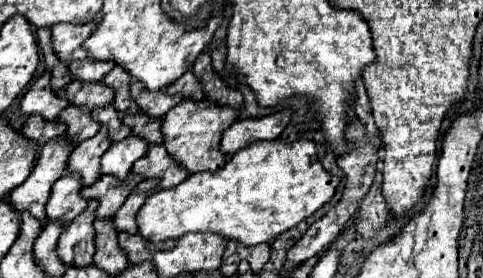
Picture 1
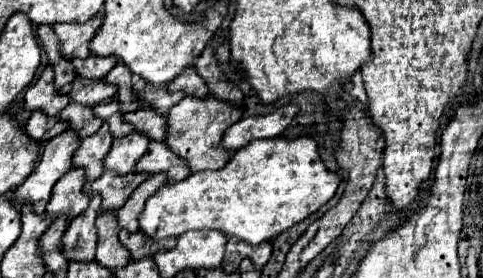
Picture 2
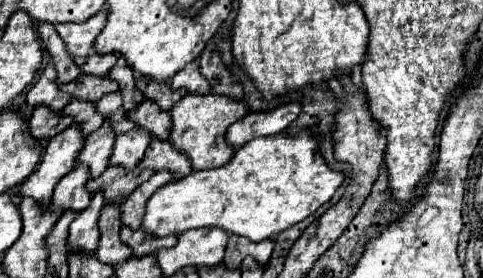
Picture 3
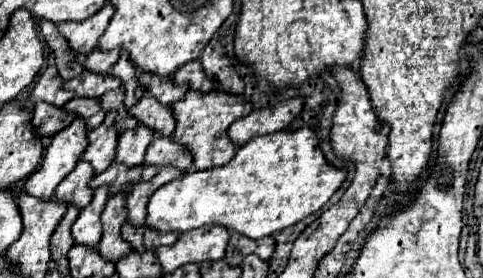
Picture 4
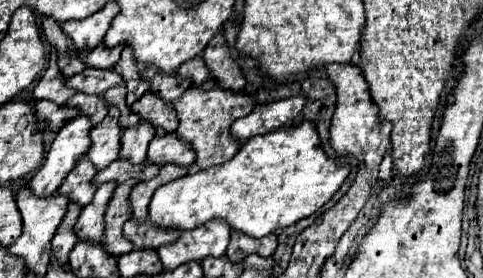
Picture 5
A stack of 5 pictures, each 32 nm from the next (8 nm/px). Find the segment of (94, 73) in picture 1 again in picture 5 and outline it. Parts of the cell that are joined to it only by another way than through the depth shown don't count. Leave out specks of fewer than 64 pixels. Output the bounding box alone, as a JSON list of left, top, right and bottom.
[80,44,124,68]

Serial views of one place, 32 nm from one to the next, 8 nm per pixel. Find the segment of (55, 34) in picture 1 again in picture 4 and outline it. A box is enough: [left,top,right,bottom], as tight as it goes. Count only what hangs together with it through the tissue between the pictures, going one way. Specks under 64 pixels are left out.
[58,4,112,54]

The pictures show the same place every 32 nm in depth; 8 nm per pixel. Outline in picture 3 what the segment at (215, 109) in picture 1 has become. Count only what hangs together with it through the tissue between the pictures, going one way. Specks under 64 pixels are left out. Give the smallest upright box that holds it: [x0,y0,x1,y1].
[170,92,250,170]

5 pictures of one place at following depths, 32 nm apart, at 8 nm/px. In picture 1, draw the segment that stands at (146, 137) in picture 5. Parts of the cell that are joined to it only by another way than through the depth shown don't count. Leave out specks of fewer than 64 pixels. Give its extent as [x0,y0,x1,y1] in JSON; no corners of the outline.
[102,134,148,180]

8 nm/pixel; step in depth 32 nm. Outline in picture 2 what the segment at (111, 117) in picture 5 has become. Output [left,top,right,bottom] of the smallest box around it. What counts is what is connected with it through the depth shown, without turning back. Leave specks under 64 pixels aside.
[74,122,114,182]

